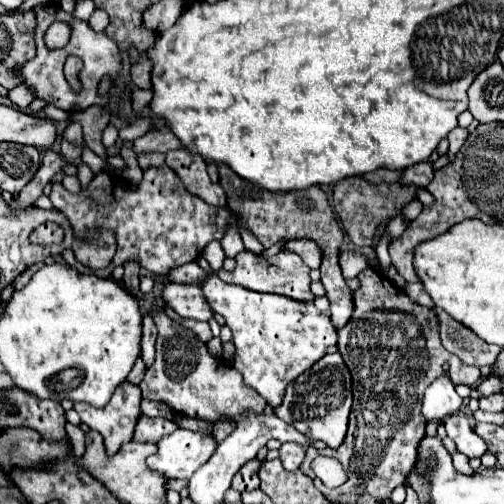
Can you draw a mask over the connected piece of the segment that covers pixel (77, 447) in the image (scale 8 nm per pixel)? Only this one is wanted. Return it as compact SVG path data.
M66 422L65 430L71 444L73 444L73 450L75 450L75 456L81 456L85 452L85 434L79 426Z

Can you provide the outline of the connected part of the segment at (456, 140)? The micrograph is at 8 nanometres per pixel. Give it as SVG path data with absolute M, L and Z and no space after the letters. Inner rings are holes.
M457 126L448 134L447 139L449 141L449 149L447 154L449 154L450 163L457 155L457 152L459 152L459 150L462 148L463 144L465 144L468 135L468 129L460 126Z

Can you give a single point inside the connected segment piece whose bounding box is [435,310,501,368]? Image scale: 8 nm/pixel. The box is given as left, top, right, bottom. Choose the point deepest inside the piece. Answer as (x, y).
(461, 341)

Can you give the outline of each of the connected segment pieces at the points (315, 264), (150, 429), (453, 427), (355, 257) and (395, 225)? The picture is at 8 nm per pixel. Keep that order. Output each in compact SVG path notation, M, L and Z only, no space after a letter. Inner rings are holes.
M289 240L285 246L283 246L285 252L295 252L303 262L305 266L309 268L319 268L319 260L321 260L321 250L315 242L311 240Z
M143 414L137 422L137 430L135 430L133 440L135 442L157 442L161 436L171 434L173 430L177 430L177 424L173 420L149 418Z
M453 414L443 420L447 436L457 444L457 450L469 458L481 458L487 452L487 444L477 432L471 428L469 418L465 414Z
M345 250L339 256L339 266L341 267L343 277L350 279L357 277L359 272L363 272L369 266L369 262L367 262L367 256L363 256L359 252Z
M397 216L397 218L391 218L391 220L387 222L387 228L385 228L385 234L389 234L389 236L391 236L391 240L395 240L395 238L399 238L399 236L403 234L403 230L407 228L407 224L409 224L409 220L405 220L403 216Z

